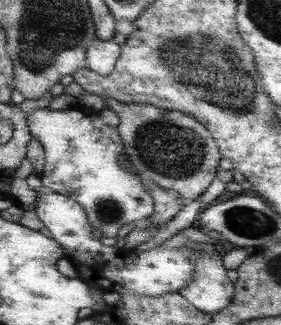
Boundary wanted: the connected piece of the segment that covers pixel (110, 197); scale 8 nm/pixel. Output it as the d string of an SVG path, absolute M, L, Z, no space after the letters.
M70 107L64 110L41 108L29 113L26 126L31 136L44 148L45 164L40 181L44 187L50 187L58 193L75 199L85 209L88 223L93 229L104 233L103 237L116 237L118 231L127 224L143 224L153 214L153 197L136 173L126 171L118 161L123 151L123 140L115 127L108 126L100 118L97 110L87 107Z

